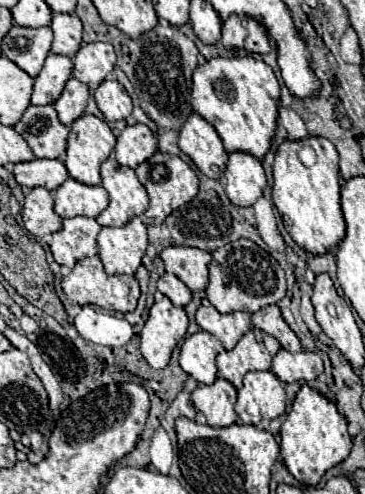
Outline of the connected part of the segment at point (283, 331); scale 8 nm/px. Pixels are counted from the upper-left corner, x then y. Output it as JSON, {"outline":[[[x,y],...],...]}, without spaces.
{"outline":[[[272,304],[268,308],[262,308],[260,312],[254,312],[252,314],[252,324],[254,324],[254,328],[260,328],[260,330],[268,332],[270,336],[274,336],[282,344],[284,350],[290,350],[290,352],[300,352],[302,350],[302,344],[300,344],[298,336],[292,332],[292,328],[284,320],[284,316],[282,316],[282,312],[276,304]]]}

